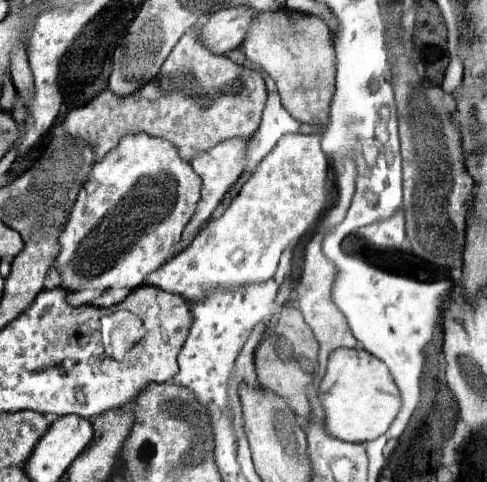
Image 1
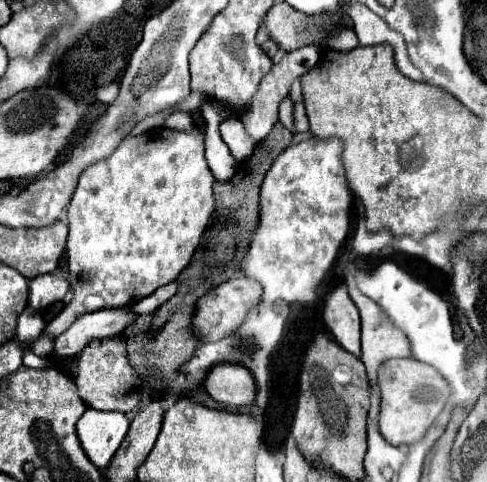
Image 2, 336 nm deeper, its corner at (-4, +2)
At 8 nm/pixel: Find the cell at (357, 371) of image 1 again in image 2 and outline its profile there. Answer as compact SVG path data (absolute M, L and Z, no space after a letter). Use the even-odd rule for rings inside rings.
M392 358L382 362L378 368L378 386L380 434L386 438L386 442L394 446L420 440L448 400L448 384L444 382L444 378L440 378L440 374L432 366L416 362L414 358Z

